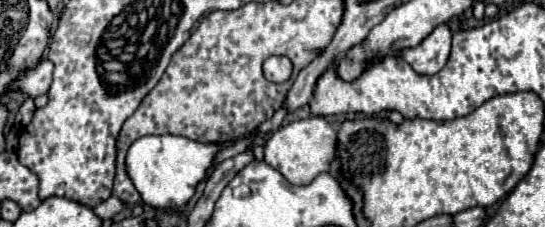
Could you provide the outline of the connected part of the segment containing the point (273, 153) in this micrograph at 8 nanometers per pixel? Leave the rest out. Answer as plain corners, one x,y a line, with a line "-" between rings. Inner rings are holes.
321,116
297,120
275,130
265,144
265,162
279,170
291,184
309,184
317,174
329,170
329,162
335,158
337,130

